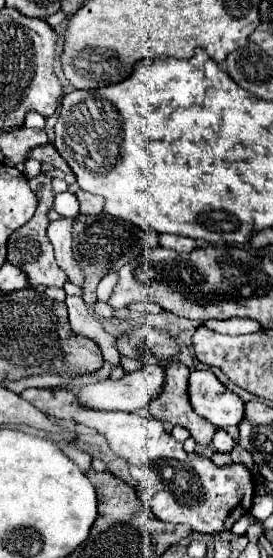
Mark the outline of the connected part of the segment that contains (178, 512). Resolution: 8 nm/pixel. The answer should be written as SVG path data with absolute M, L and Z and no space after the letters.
M28 388L20 392L24 400L36 406L46 416L54 416L60 420L74 420L88 428L98 430L106 436L108 446L114 454L122 456L128 464L138 468L154 470L160 476L160 488L144 488L140 490L140 498L144 504L152 508L158 520L170 524L188 524L202 536L214 536L232 530L230 514L242 504L246 494L246 512L252 508L254 498L254 478L252 472L244 464L232 462L230 466L216 466L204 454L188 454L182 448L182 442L176 442L166 430L162 422L156 418L146 418L134 412L96 412L80 408L72 390L44 390L44 388Z

